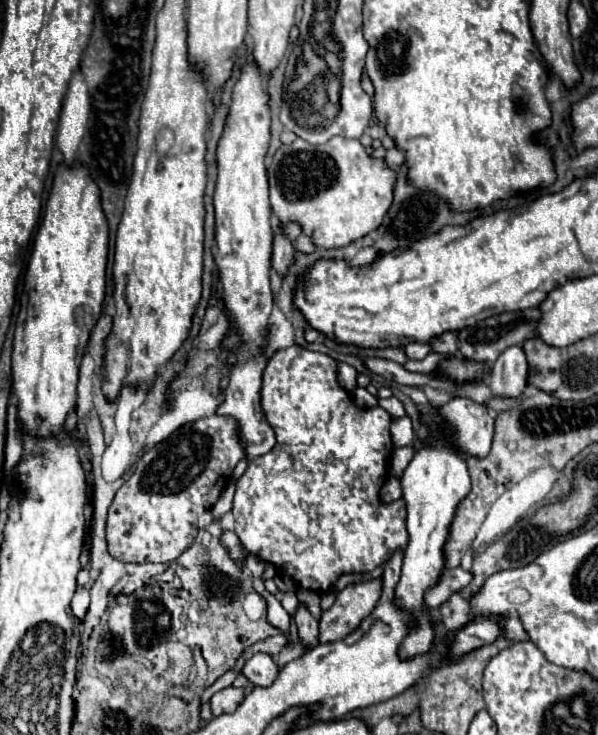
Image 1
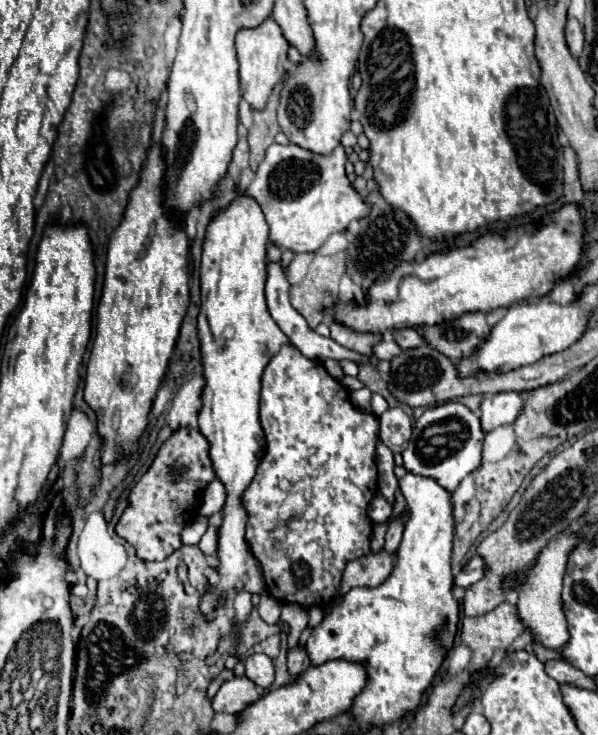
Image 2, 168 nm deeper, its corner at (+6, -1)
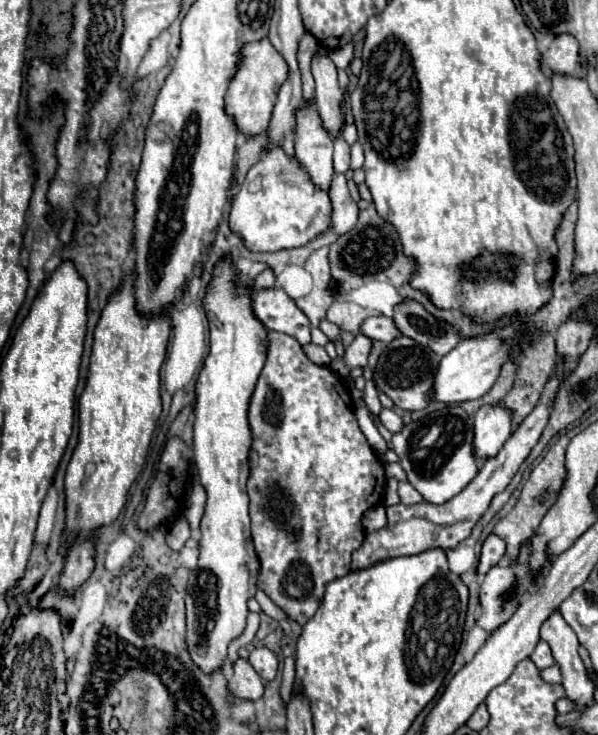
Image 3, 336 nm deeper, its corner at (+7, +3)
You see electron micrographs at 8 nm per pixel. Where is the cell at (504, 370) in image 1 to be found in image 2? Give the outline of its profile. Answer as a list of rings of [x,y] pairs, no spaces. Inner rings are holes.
[[[516,391],[496,393],[492,397],[484,397],[484,401],[480,405],[482,431],[490,433],[496,427],[514,423],[520,409],[522,409],[522,397]]]

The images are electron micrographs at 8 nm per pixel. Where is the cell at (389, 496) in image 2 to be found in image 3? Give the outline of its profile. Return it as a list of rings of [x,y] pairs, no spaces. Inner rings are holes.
[[[365,367],[365,373],[363,373],[363,377],[367,379],[367,387],[365,387],[365,395],[363,395],[363,399],[365,399],[365,403],[367,403],[367,407],[369,407],[369,411],[371,411],[371,415],[375,417],[375,419],[379,419],[379,413],[381,413],[381,401],[379,401],[379,397],[377,397],[377,391],[375,391],[375,385],[371,383],[371,371]]]

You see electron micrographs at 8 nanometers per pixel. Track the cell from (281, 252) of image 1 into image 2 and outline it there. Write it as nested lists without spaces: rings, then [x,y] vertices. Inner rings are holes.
[[[268,263],[266,265],[266,271],[268,271],[268,279],[266,279],[266,303],[268,303],[268,311],[270,311],[270,315],[272,315],[272,319],[276,321],[276,325],[290,337],[290,341],[292,341],[292,345],[300,351],[300,353],[304,353],[308,359],[318,359],[318,361],[324,361],[324,359],[352,359],[352,361],[356,361],[356,363],[360,363],[360,361],[364,361],[364,357],[360,355],[360,353],[354,353],[354,351],[350,351],[350,349],[344,349],[344,347],[340,347],[336,341],[332,341],[332,339],[326,339],[326,337],[320,337],[314,329],[310,329],[310,325],[308,325],[308,321],[292,307],[292,303],[290,303],[290,299],[288,299],[288,289],[290,289],[290,283],[288,283],[288,279],[286,279],[286,275],[284,275],[284,269],[280,267],[280,263]]]

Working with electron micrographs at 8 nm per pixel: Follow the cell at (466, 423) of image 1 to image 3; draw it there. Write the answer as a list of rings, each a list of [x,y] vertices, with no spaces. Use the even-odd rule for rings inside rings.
[[[449,405],[439,411],[439,423],[445,425],[445,433],[441,435],[441,443],[429,447],[429,449],[415,449],[409,443],[414,430],[417,427],[409,424],[396,434],[393,434],[389,447],[399,455],[400,464],[403,465],[409,483],[423,495],[427,503],[441,505],[461,493],[469,481],[477,475],[477,461],[471,457],[471,437],[473,437],[473,421],[467,415],[467,411],[459,405]]]

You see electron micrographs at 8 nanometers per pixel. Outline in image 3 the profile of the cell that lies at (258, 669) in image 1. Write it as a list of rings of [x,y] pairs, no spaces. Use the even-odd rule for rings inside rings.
[[[255,647],[249,655],[249,663],[259,673],[261,679],[265,679],[265,681],[275,679],[275,675],[277,675],[277,657],[267,647]]]

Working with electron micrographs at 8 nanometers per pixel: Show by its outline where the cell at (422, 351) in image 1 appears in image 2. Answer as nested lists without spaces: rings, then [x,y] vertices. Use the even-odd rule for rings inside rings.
[[[384,337],[380,343],[376,343],[372,347],[372,353],[378,361],[390,361],[392,357],[396,357],[396,353],[402,353],[402,349],[396,345],[396,341],[392,337]]]

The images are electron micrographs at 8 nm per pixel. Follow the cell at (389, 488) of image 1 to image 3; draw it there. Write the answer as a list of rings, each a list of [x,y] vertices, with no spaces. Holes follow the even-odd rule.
[[[373,505],[371,509],[367,509],[363,513],[363,527],[365,531],[377,531],[387,523],[387,513],[385,513],[385,505]]]

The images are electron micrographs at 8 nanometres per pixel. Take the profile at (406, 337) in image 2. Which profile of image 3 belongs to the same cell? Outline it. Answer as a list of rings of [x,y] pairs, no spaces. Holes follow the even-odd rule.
[[[377,315],[377,317],[369,317],[363,325],[361,325],[361,333],[377,339],[381,343],[391,343],[395,337],[399,337],[399,329],[395,329],[395,321],[391,317],[385,315]]]

